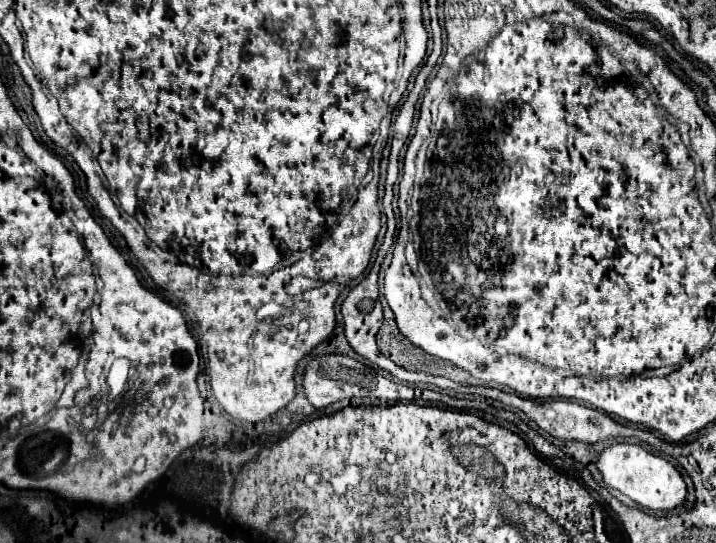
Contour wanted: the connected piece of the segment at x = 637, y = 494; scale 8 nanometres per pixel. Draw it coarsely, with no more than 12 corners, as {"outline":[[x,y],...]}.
{"outline":[[640,444],[604,448],[606,486],[670,512],[686,498],[680,472]]}

